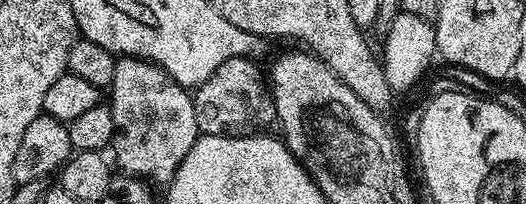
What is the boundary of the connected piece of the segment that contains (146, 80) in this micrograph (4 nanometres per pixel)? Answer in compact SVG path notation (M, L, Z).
M122 55L117 58L115 74L109 87L107 100L115 121L116 132L113 134L111 151L114 161L118 162L126 175L139 177L152 183L167 184L182 163L183 157L191 150L200 137L200 130L195 122L195 108L190 91L179 85L165 70L153 62L142 58Z

